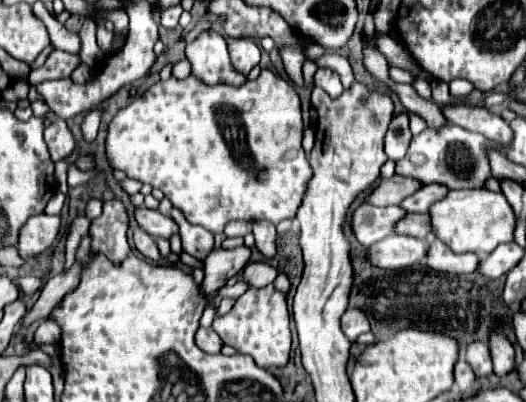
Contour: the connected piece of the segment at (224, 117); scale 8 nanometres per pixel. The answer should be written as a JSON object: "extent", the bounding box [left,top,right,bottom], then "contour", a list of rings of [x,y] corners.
{"extent":[107,69,311,233],"contour":[[[261,69],[261,75],[255,81],[245,81],[241,87],[231,87],[231,85],[201,85],[199,79],[189,75],[187,79],[167,79],[155,83],[151,89],[147,89],[141,97],[137,97],[129,107],[119,111],[115,119],[109,125],[109,135],[107,135],[107,155],[109,161],[115,169],[125,171],[127,177],[139,179],[143,183],[149,183],[151,187],[157,187],[165,193],[165,197],[173,203],[173,207],[181,209],[187,217],[189,223],[201,225],[209,229],[211,233],[223,233],[223,227],[229,221],[271,221],[273,225],[285,221],[285,219],[295,219],[297,209],[301,207],[301,201],[305,197],[305,187],[311,181],[311,165],[309,159],[301,147],[301,137],[303,137],[303,121],[301,121],[301,103],[297,91],[279,75],[275,75],[271,69]]]}

